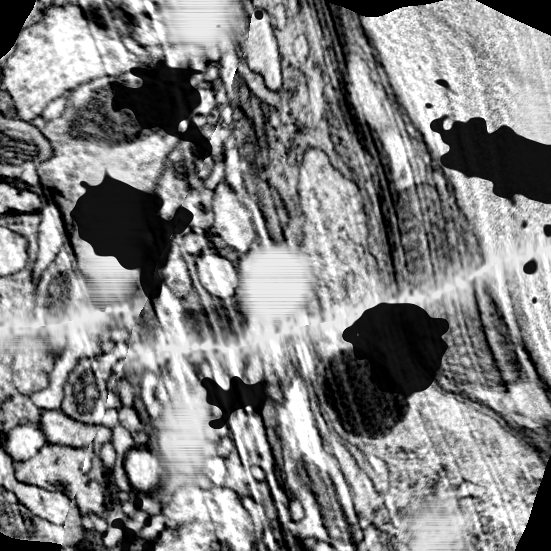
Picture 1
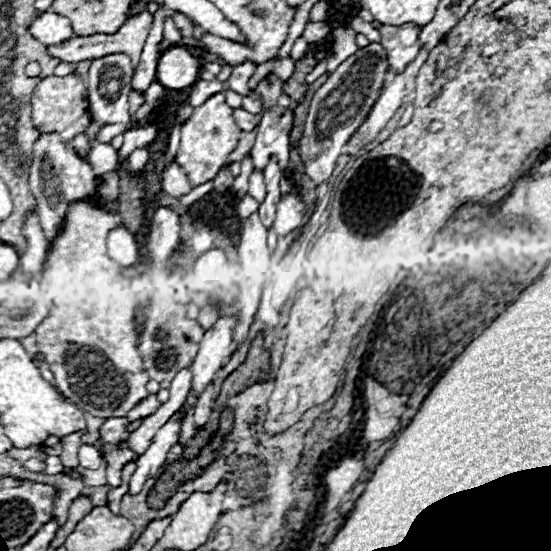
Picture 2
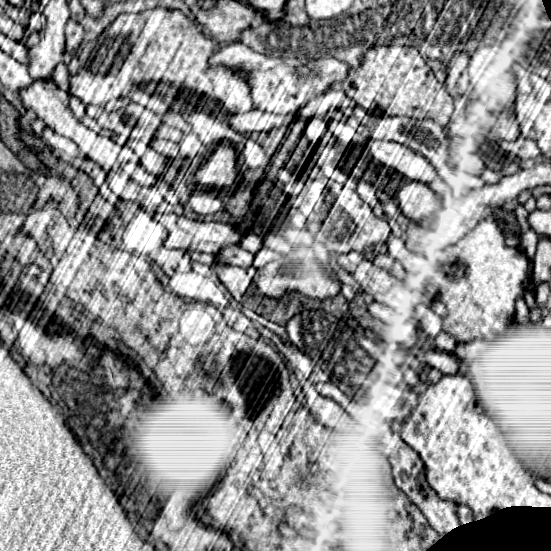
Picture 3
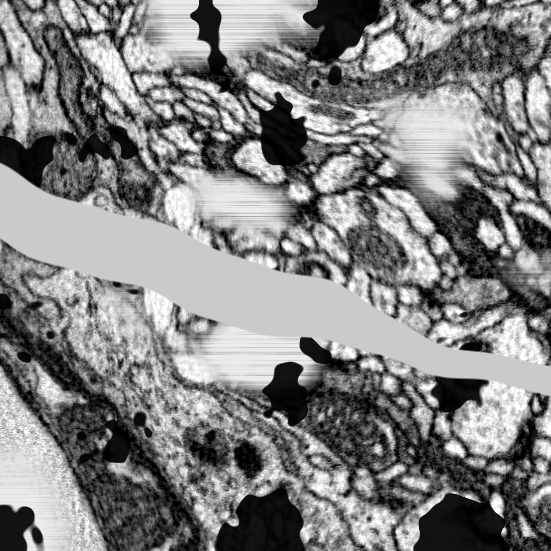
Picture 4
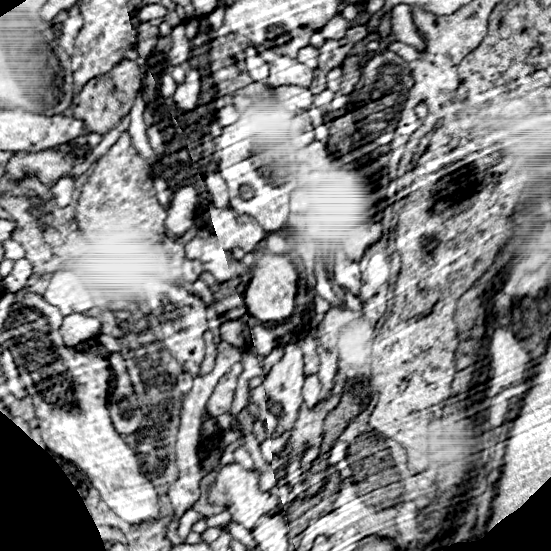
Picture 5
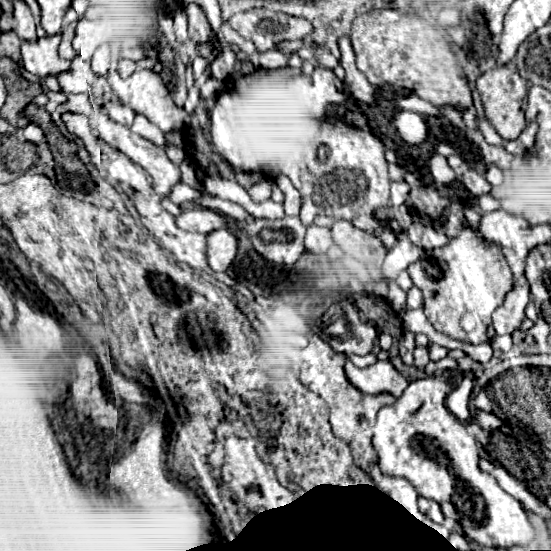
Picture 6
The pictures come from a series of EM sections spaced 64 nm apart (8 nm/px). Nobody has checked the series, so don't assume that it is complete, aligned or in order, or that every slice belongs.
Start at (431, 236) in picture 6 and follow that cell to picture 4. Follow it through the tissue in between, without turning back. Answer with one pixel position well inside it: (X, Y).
(453, 314)

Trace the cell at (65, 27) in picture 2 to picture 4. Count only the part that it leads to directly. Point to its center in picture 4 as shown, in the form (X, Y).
(544, 94)

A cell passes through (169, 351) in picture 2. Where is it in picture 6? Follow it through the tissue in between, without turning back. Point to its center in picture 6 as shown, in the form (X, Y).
(127, 69)

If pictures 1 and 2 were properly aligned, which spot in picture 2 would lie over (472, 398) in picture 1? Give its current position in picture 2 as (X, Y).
(491, 192)

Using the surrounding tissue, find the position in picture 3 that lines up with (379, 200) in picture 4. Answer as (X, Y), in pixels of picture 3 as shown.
(332, 179)

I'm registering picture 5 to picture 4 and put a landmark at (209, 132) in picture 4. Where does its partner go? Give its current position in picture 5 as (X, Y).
(274, 351)

